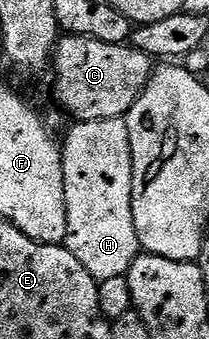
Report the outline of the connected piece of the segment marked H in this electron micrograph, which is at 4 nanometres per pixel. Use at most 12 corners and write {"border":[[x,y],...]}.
{"border":[[124,117],[64,141],[64,244],[97,282],[142,250]]}

